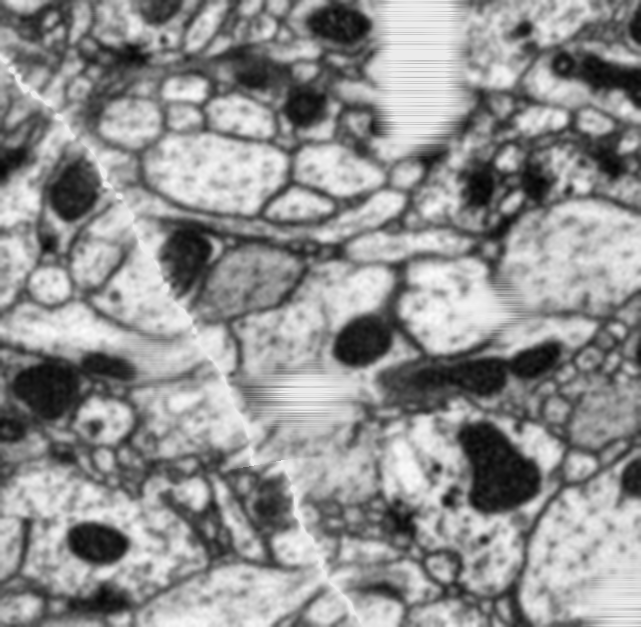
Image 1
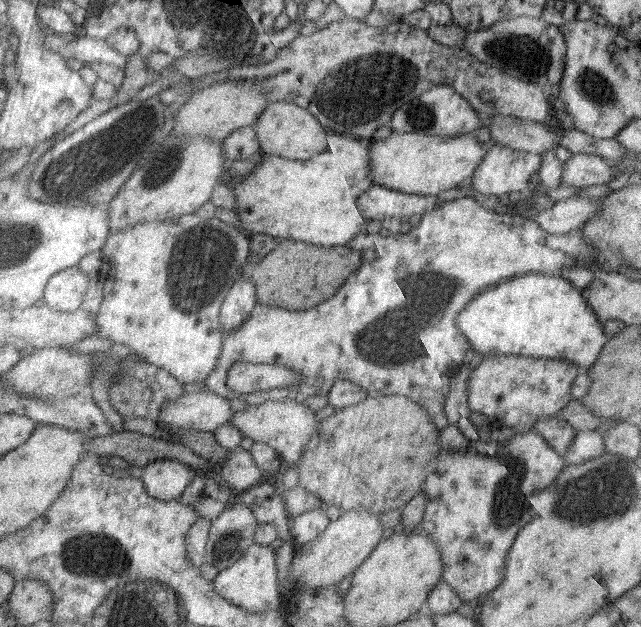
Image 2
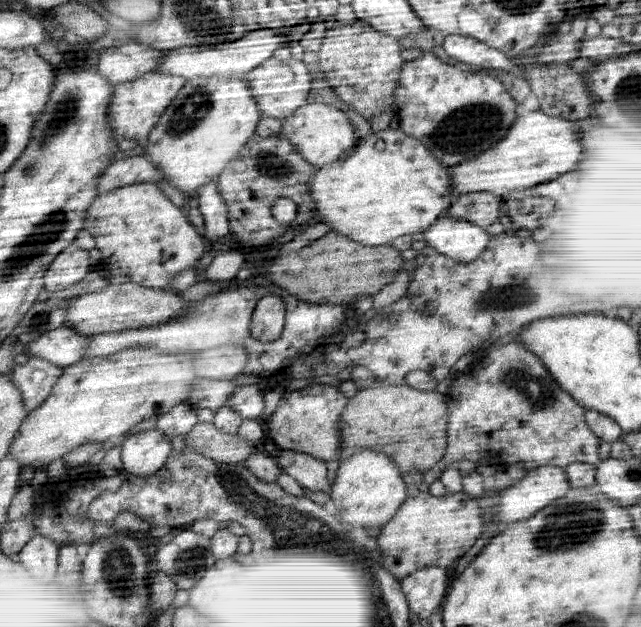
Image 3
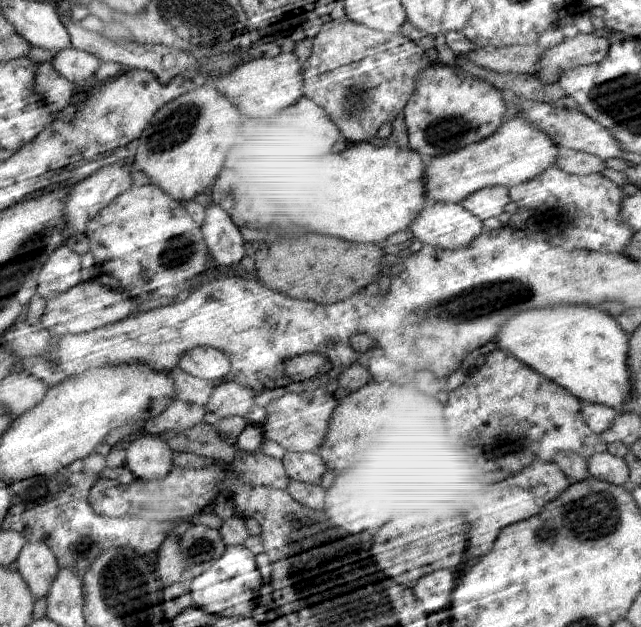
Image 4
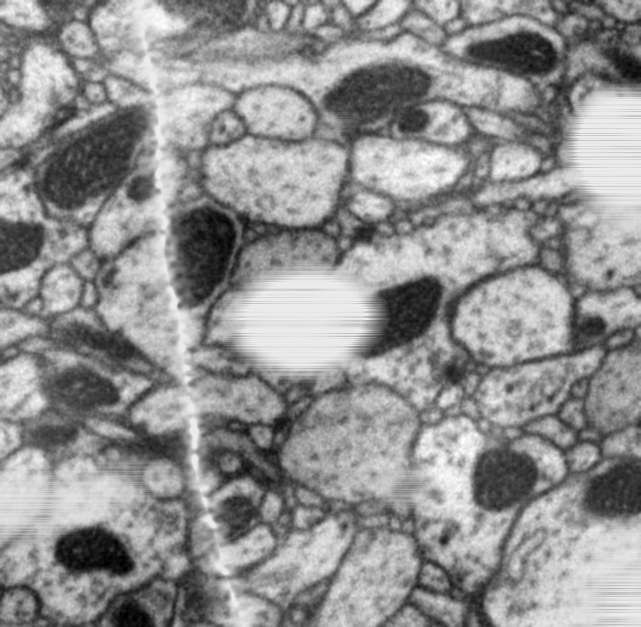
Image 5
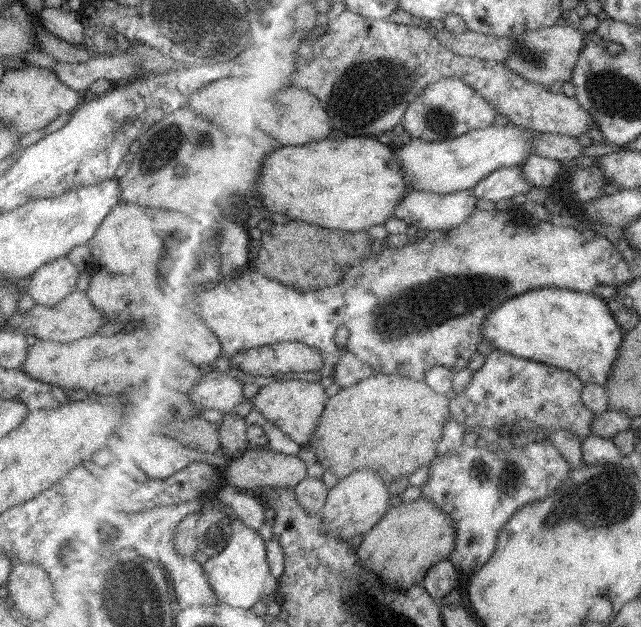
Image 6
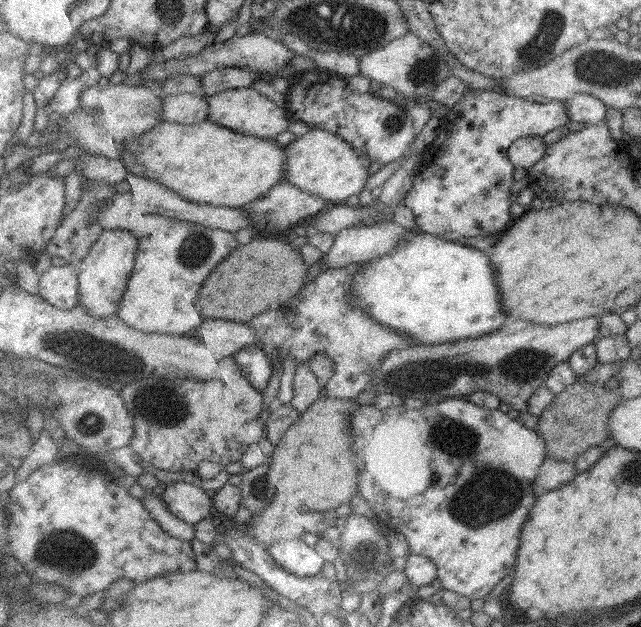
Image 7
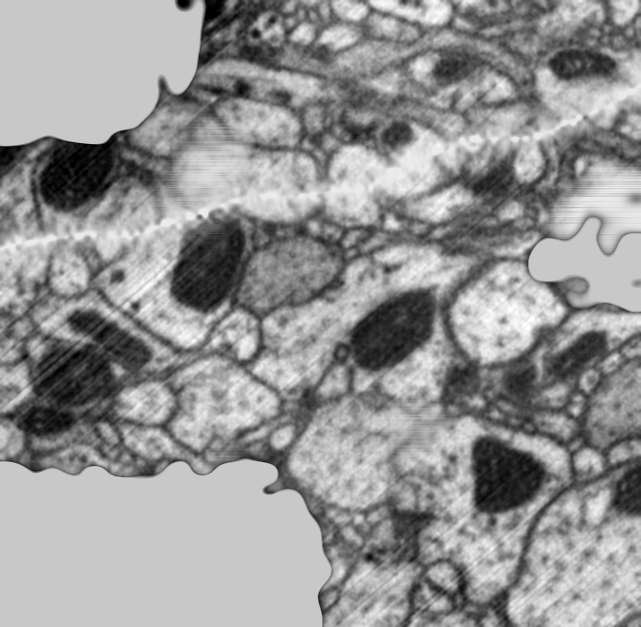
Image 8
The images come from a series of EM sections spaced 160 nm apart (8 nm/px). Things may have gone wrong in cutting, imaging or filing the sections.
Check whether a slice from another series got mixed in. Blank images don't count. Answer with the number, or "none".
none

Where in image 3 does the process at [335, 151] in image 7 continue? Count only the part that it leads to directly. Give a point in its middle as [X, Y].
[537, 148]

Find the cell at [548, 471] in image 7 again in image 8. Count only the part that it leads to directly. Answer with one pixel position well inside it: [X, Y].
[588, 464]

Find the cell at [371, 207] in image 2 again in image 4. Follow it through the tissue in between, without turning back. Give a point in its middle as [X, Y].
[451, 227]

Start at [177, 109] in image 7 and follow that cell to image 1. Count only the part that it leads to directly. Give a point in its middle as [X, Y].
[185, 117]

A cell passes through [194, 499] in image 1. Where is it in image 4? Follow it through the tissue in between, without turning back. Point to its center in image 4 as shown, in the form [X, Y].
[150, 458]

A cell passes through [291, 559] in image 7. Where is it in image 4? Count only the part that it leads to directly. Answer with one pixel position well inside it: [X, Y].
[231, 588]

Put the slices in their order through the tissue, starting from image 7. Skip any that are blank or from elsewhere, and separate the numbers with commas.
7, 1, 8, 5, 2, 6, 4, 3

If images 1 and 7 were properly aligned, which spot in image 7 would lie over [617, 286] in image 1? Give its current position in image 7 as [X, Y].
[631, 280]

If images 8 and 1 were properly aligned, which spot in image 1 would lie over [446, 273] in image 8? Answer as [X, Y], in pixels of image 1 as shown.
[418, 271]

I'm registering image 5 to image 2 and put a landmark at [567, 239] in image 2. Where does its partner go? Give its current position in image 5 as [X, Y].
[572, 242]

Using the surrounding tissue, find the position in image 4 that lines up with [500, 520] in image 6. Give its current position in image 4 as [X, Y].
[496, 528]

